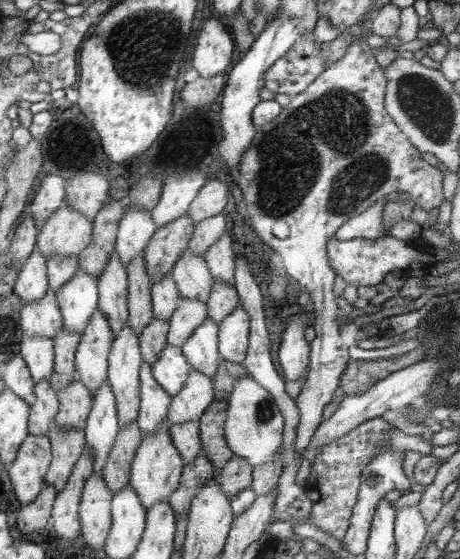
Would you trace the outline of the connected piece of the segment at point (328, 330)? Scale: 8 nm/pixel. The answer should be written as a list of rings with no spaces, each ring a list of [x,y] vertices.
[[[355,37],[340,61],[328,66],[304,92],[294,95],[287,108],[274,121],[257,127],[254,141],[241,159],[236,177],[236,184],[244,193],[254,229],[264,243],[282,257],[286,271],[299,286],[310,293],[312,299],[309,308],[312,311],[311,327],[314,328],[316,337],[310,343],[306,383],[295,399],[300,422],[293,446],[300,457],[305,454],[316,428],[323,422],[324,409],[334,399],[340,379],[351,359],[349,348],[344,345],[338,330],[342,326],[341,307],[332,290],[337,273],[329,264],[327,241],[345,221],[364,212],[375,201],[392,191],[406,191],[415,205],[420,205],[428,212],[436,210],[443,202],[442,171],[422,159],[420,151],[410,144],[408,137],[402,133],[385,108],[385,69],[376,62],[373,49],[364,40]]]

